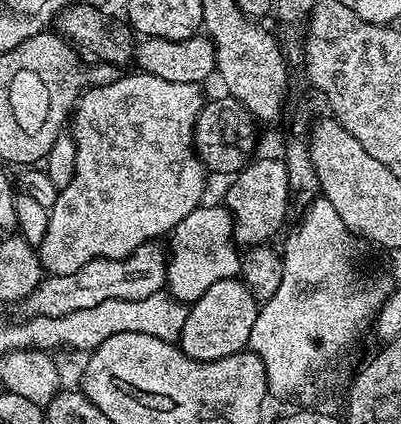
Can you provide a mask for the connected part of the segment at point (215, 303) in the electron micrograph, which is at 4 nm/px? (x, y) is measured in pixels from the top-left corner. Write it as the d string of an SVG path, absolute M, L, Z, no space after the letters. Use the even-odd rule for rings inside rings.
M241 278L208 286L208 290L204 290L204 294L200 294L200 298L189 305L184 318L180 341L183 354L203 364L243 351L250 343L252 326L256 326L259 307L259 301L255 300Z

